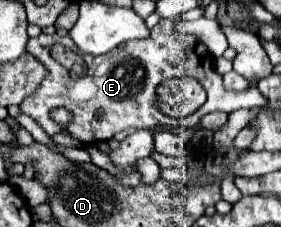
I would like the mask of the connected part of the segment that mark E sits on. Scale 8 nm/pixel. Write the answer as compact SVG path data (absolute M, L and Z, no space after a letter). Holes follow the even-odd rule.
M159 20L159 24L151 30L151 34L145 40L125 42L107 56L93 58L89 54L81 54L81 50L75 46L75 42L69 36L61 38L57 34L53 34L53 36L41 34L37 38L29 38L27 52L45 64L45 68L49 70L49 76L41 82L41 86L37 88L35 94L31 94L29 98L23 100L23 104L21 104L23 114L31 116L49 136L67 132L67 134L71 134L71 138L79 140L81 144L107 142L117 132L123 132L127 128L149 128L149 126L195 128L199 124L201 116L205 116L207 112L223 110L229 114L239 108L253 108L253 106L265 104L263 94L255 86L245 92L237 92L237 94L225 92L221 74L215 70L209 48L201 42L199 36L183 36L181 32L177 32L175 22L171 22L171 20ZM55 44L73 48L73 52L77 52L87 62L87 76L73 80L69 76L69 72L49 54L51 46L55 46ZM175 76L197 78L203 84L203 88L207 90L207 102L197 112L193 112L189 118L181 118L181 120L171 118L161 112L161 108L157 106L157 92L155 92L163 80L169 80ZM55 106L63 106L75 114L75 118L71 120L69 126L63 128L49 118L49 112Z

